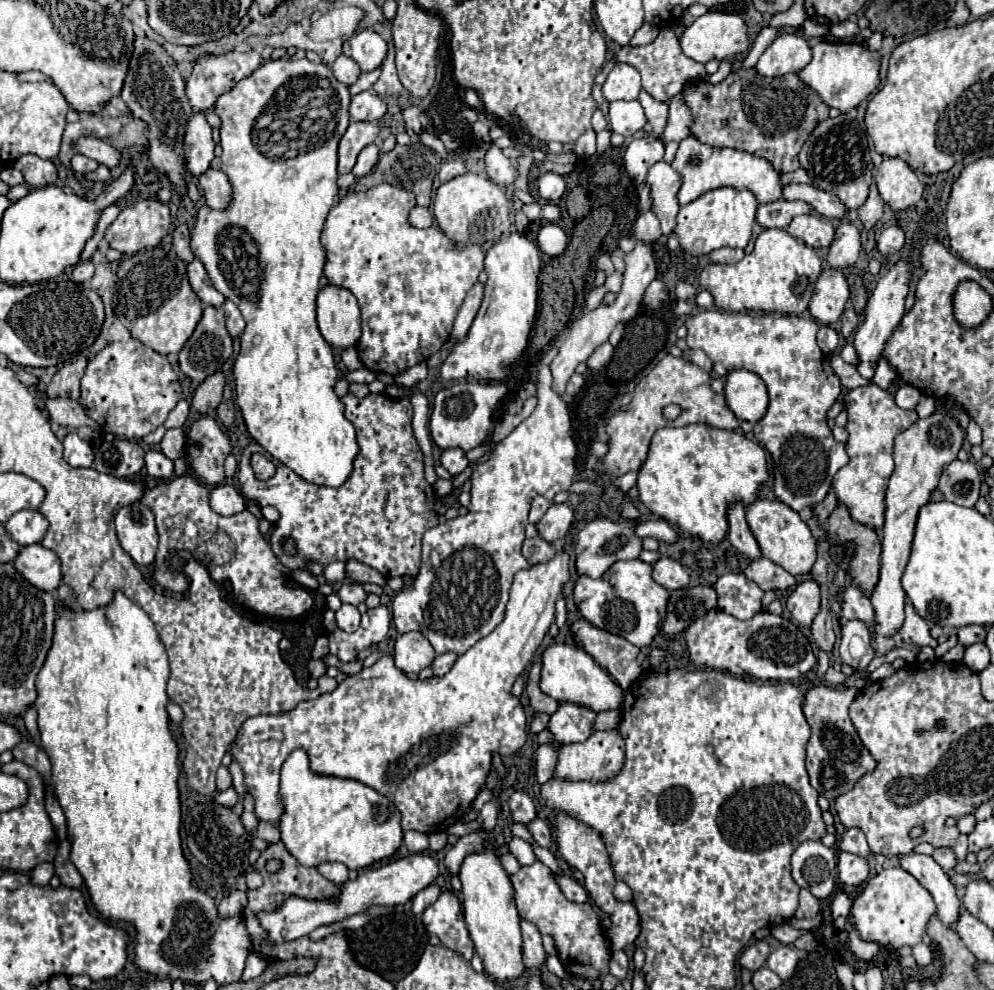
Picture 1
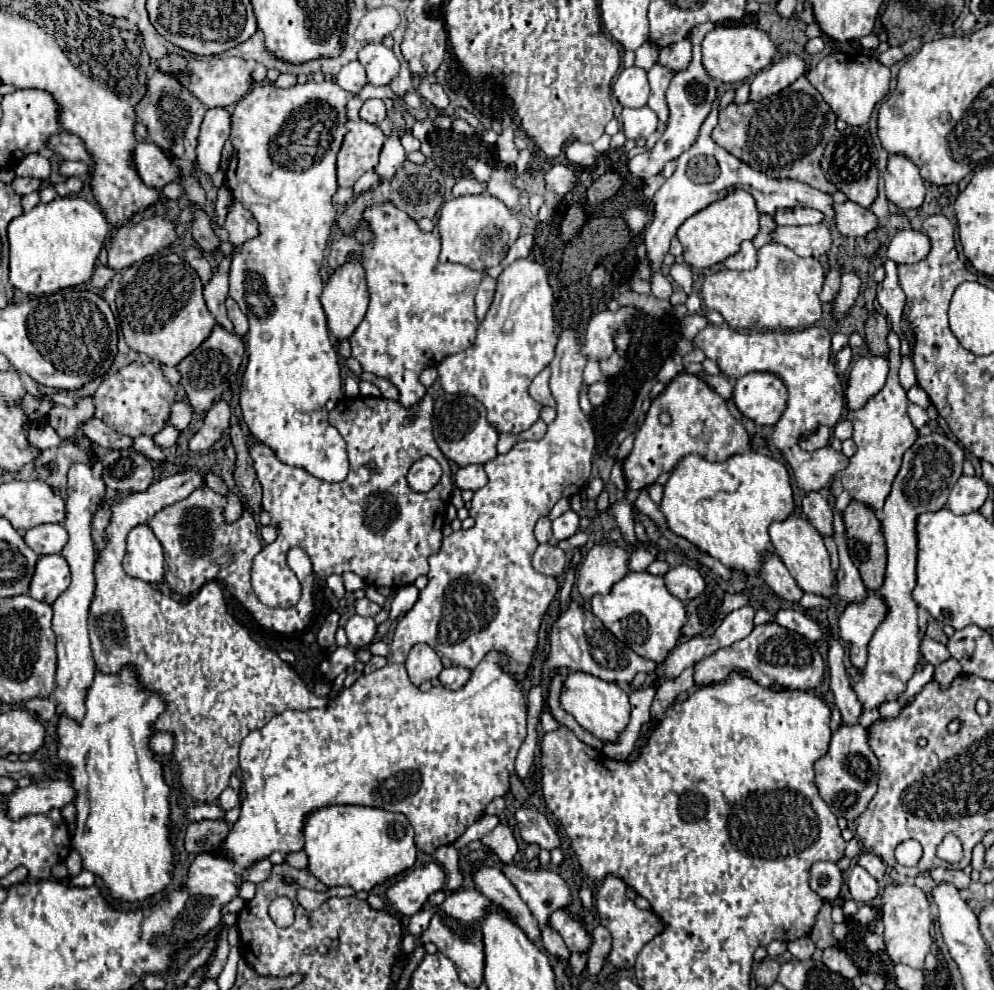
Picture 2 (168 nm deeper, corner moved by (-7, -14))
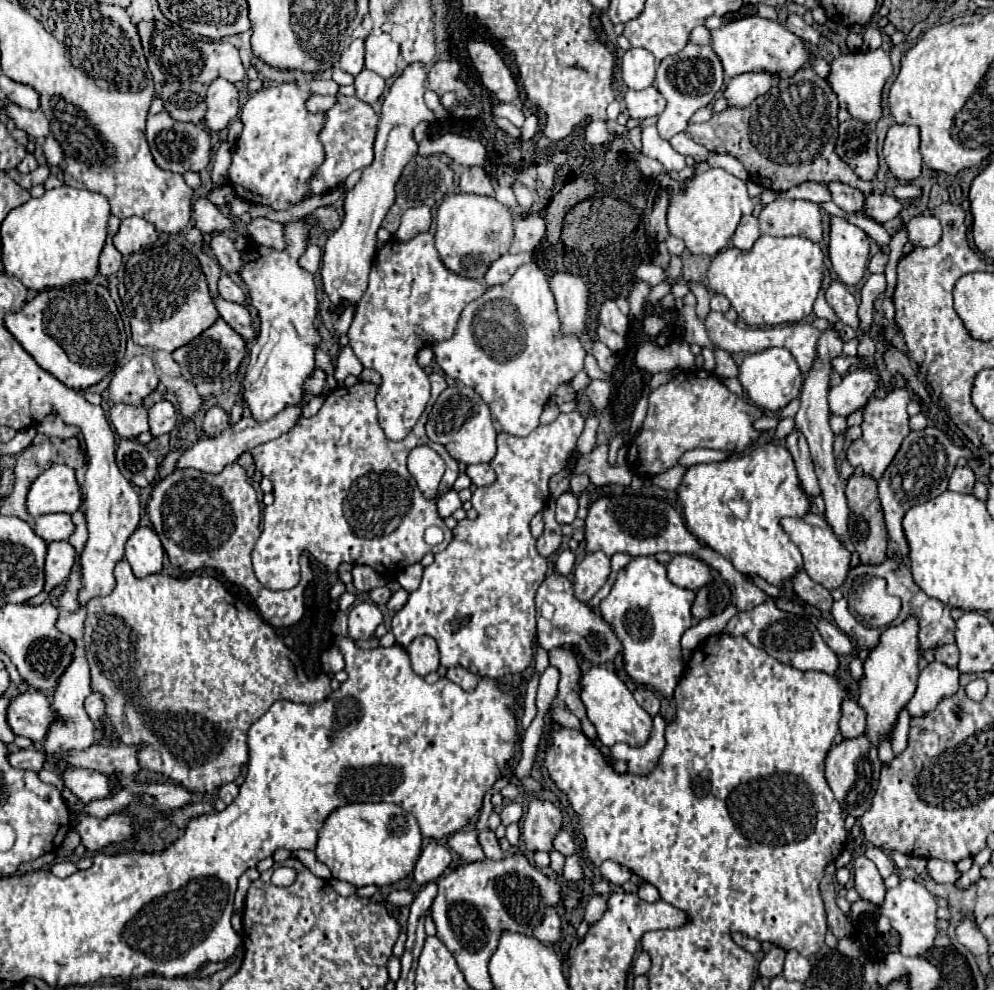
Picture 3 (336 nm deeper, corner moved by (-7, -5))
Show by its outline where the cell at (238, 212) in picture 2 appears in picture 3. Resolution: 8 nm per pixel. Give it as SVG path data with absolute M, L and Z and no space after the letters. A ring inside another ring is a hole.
M256 217L250 219L248 223L248 235L260 243L260 245L268 245L274 249L284 249L284 235L282 235L282 223L264 219L264 217Z

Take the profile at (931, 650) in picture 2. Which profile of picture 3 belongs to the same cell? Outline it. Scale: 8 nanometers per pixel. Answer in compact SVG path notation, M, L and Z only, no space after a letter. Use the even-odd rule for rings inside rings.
M954 643L938 645L934 649L934 657L936 657L936 661L942 661L942 663L946 663L950 667L956 667L956 663L958 663L958 647Z

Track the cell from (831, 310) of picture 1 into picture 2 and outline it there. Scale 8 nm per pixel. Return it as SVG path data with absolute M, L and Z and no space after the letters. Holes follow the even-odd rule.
M844 272L842 274L842 288L840 288L840 294L832 306L832 312L838 320L842 320L846 316L848 308L856 302L856 298L860 294L860 286L862 286L862 282L860 282L856 272Z

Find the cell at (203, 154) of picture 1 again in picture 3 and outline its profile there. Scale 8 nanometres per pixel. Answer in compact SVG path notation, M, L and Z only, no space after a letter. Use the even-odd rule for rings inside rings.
M216 79L208 87L208 97L206 97L206 117L204 117L204 127L210 133L220 133L238 117L238 91L236 87L226 81L226 79Z

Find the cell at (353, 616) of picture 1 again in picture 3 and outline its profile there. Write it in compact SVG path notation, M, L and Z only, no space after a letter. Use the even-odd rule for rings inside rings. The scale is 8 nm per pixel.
M370 601L356 603L348 613L348 635L354 641L368 641L372 639L372 633L380 623L382 613L374 603Z

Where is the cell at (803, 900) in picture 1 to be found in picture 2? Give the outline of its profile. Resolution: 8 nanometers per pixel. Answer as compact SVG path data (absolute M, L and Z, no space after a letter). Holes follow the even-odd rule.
M824 900L824 906L822 906L822 910L820 910L820 914L818 914L818 920L816 920L816 924L814 924L814 928L812 928L812 932L810 932L810 938L812 938L812 942L818 946L818 948L828 948L828 946L836 946L838 942L836 942L836 938L834 938L834 934L832 934L832 928L834 928L834 922L832 922L832 918L830 918L830 902L828 900Z

